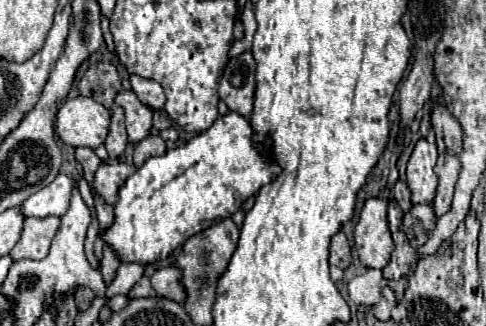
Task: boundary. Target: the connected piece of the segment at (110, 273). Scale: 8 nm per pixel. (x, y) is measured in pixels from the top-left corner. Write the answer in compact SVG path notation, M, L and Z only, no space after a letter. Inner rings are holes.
M106 246L106 248L104 248L104 258L102 258L102 264L100 264L100 272L102 272L102 278L104 278L106 286L114 280L118 266L120 266L120 260L118 260L116 254Z

